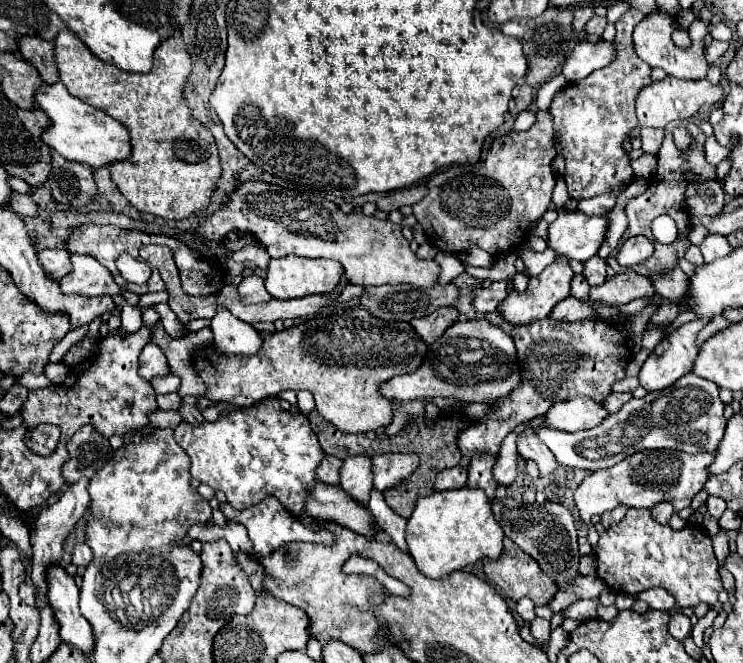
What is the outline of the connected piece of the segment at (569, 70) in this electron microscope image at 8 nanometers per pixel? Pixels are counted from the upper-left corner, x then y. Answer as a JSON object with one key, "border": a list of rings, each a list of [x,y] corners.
{"border":[[[597,40],[597,42],[579,42],[579,46],[573,48],[569,54],[565,66],[563,66],[563,76],[569,82],[577,82],[585,76],[589,76],[593,70],[599,70],[613,62],[617,50],[615,42],[607,40]]]}

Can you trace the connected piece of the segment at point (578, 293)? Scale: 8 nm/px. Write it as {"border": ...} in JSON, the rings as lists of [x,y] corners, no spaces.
{"border":[[[577,274],[571,282],[571,296],[579,298],[579,300],[589,300],[589,284],[585,282],[585,278],[581,274]]]}

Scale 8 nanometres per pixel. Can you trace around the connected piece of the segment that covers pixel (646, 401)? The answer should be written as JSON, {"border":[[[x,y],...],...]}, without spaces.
{"border":[[[693,372],[679,378],[669,390],[651,392],[639,400],[629,400],[619,412],[611,414],[601,426],[581,432],[561,432],[541,428],[539,438],[553,452],[557,462],[567,468],[601,470],[615,466],[623,458],[643,450],[681,450],[687,454],[717,452],[717,446],[725,432],[725,404],[719,398],[717,384],[697,378]]]}

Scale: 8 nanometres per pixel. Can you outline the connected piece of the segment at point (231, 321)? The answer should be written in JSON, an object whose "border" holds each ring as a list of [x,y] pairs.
{"border":[[[227,310],[217,312],[217,316],[211,320],[211,330],[215,334],[213,348],[221,354],[251,356],[261,350],[261,334],[251,324],[241,322]]]}

